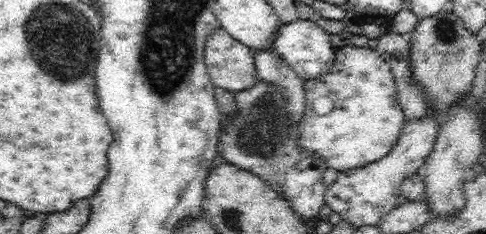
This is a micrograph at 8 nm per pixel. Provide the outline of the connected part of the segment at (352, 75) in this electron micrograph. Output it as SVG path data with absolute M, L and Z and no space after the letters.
M351 44L338 47L330 73L304 82L306 103L297 144L319 155L326 169L337 172L365 167L386 156L407 121L391 71L376 49Z

